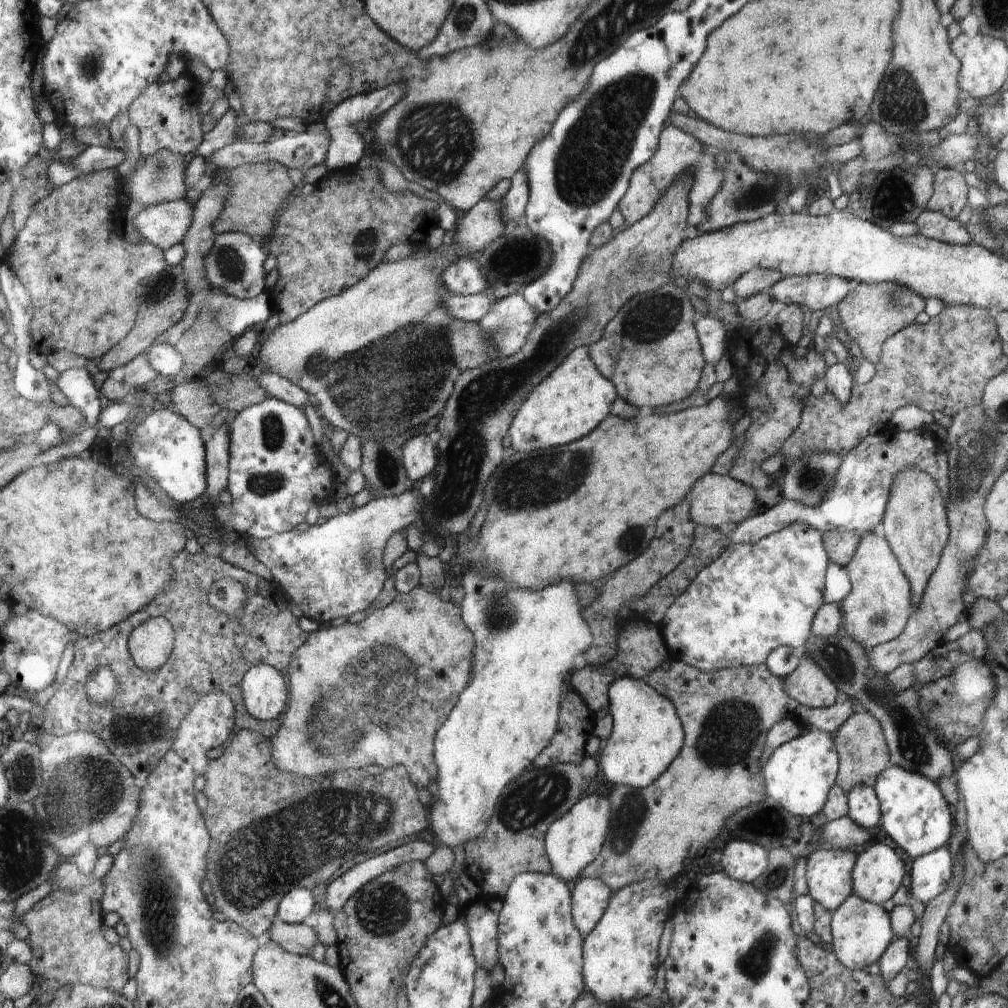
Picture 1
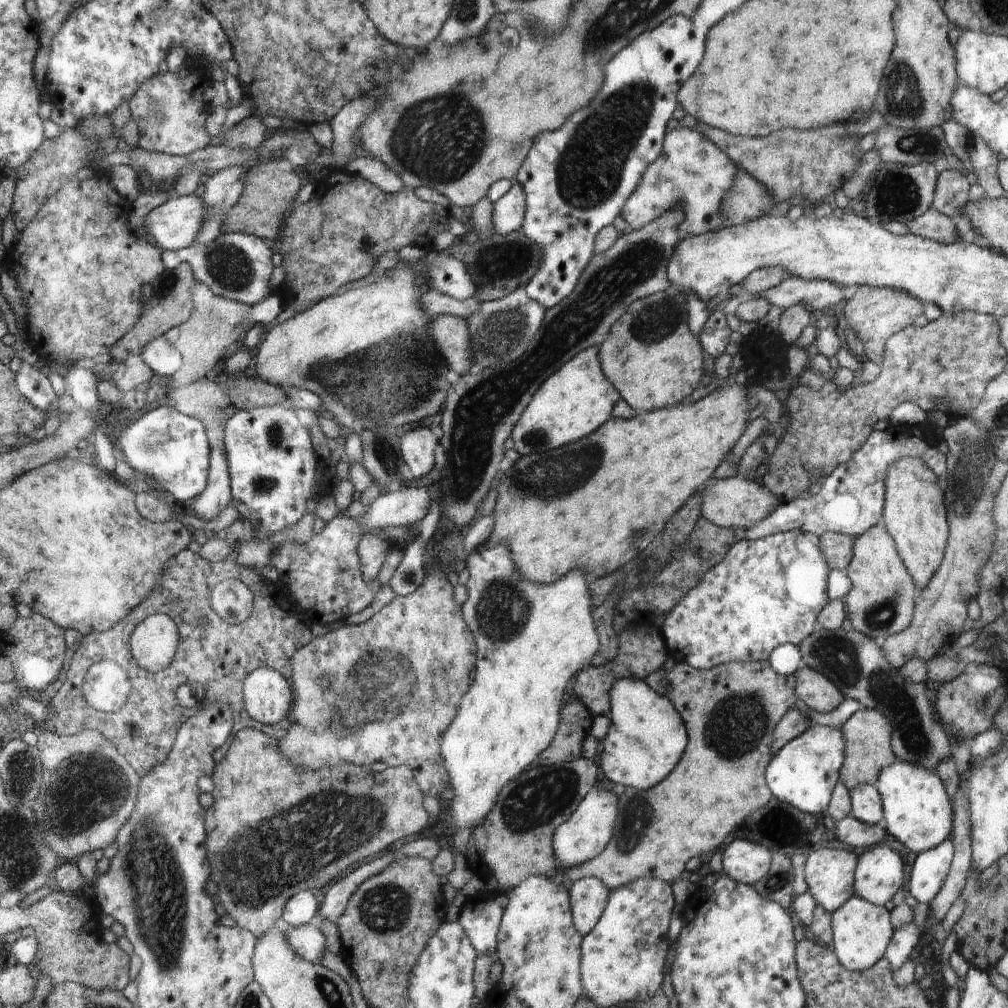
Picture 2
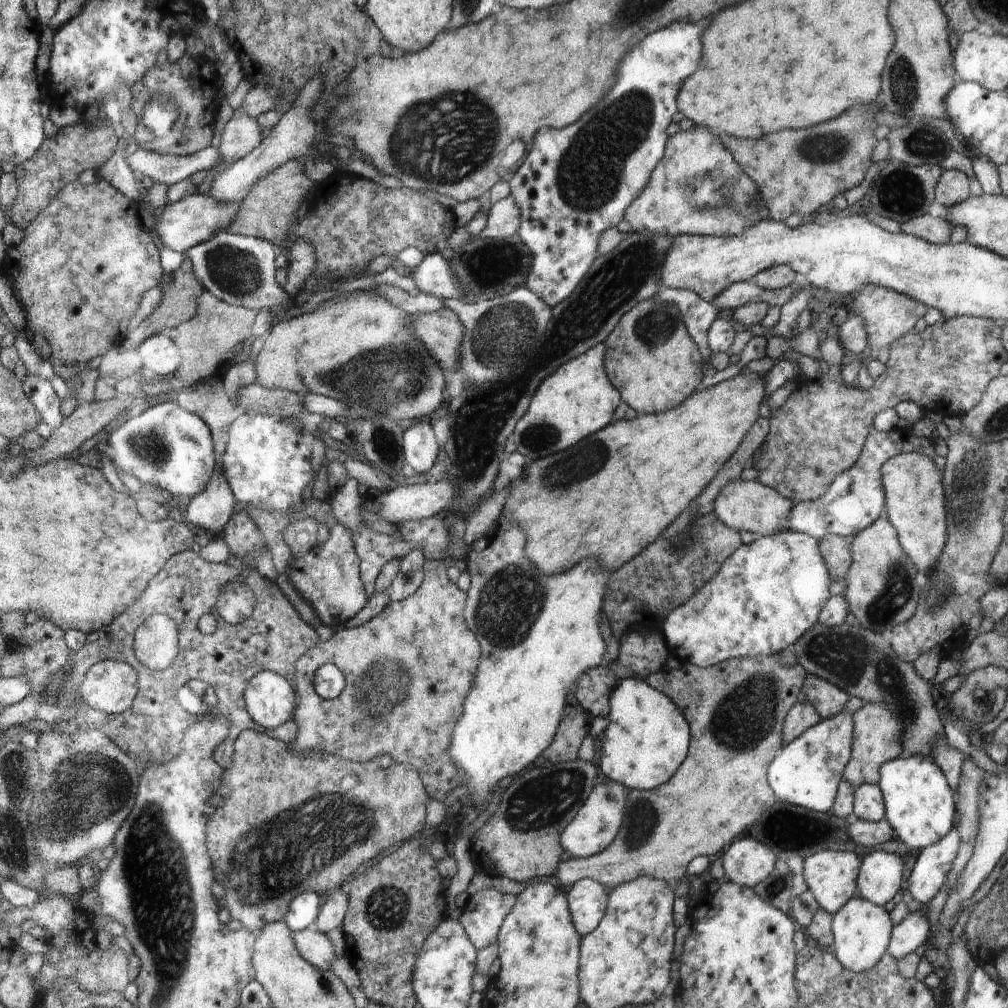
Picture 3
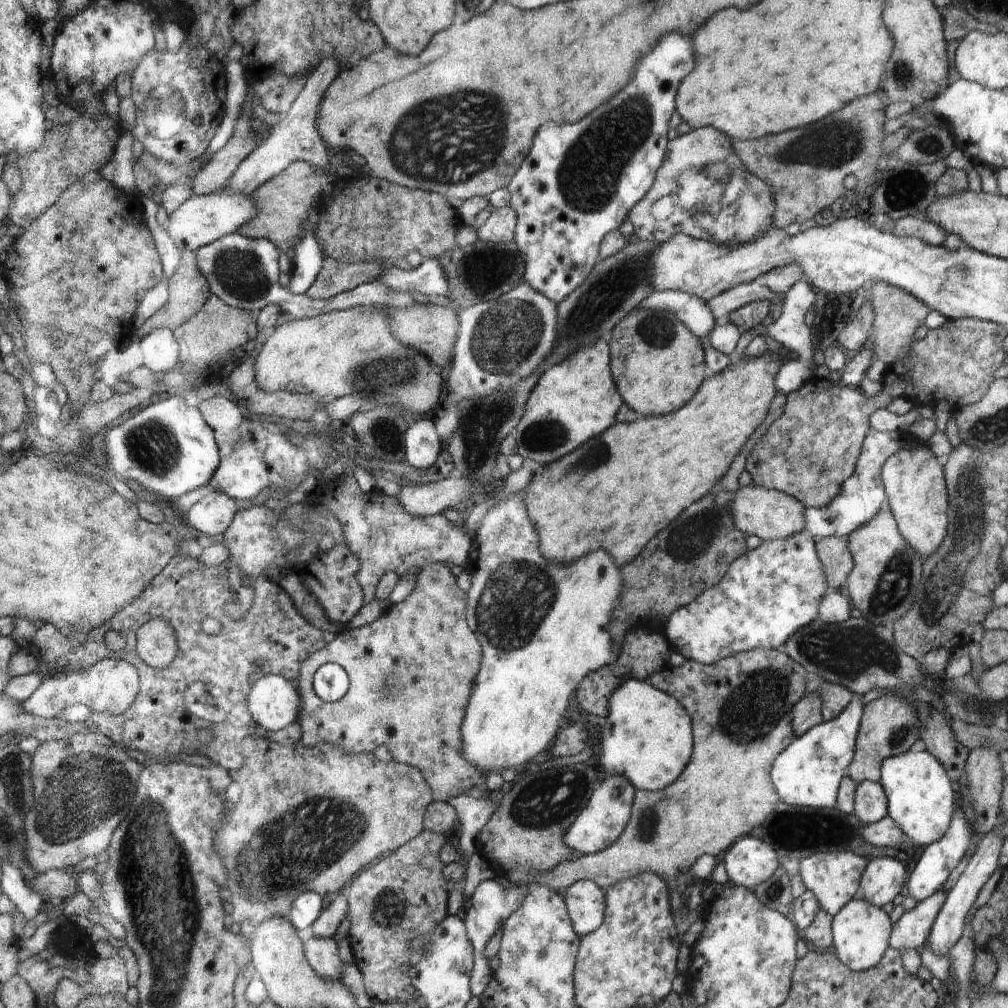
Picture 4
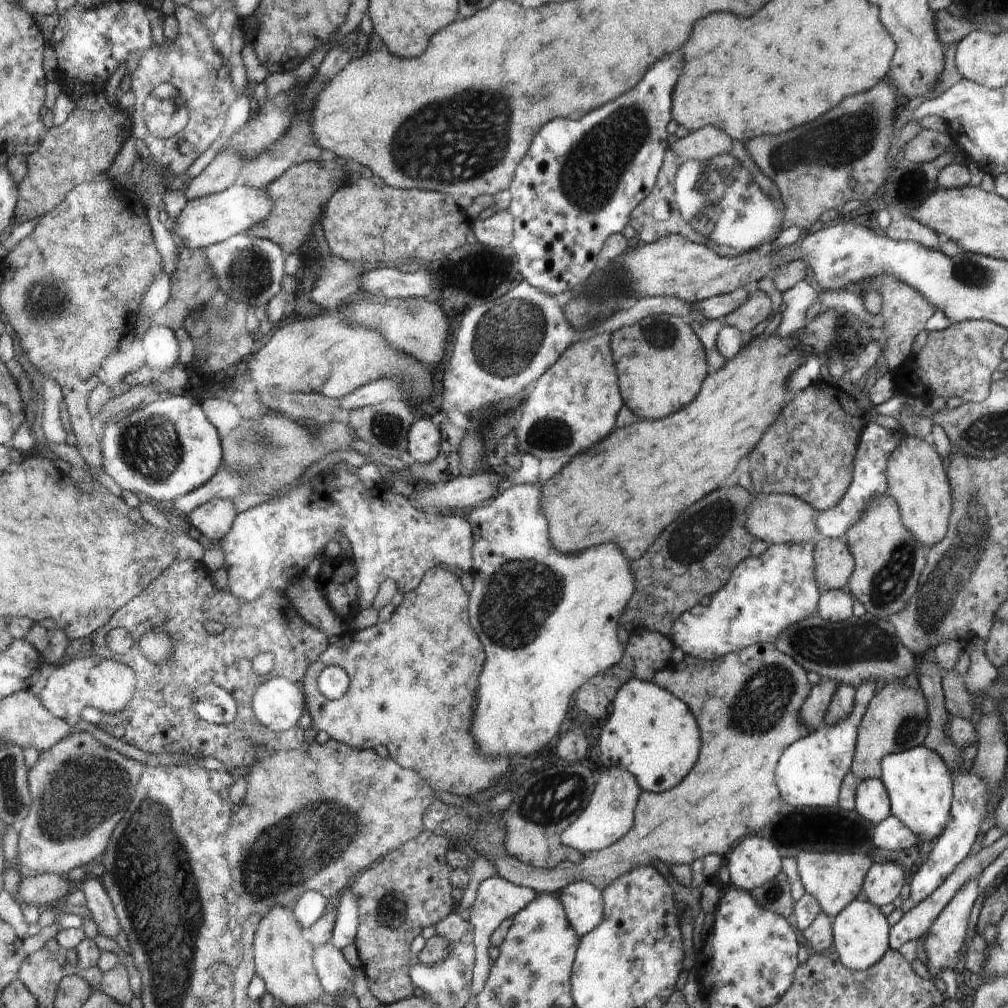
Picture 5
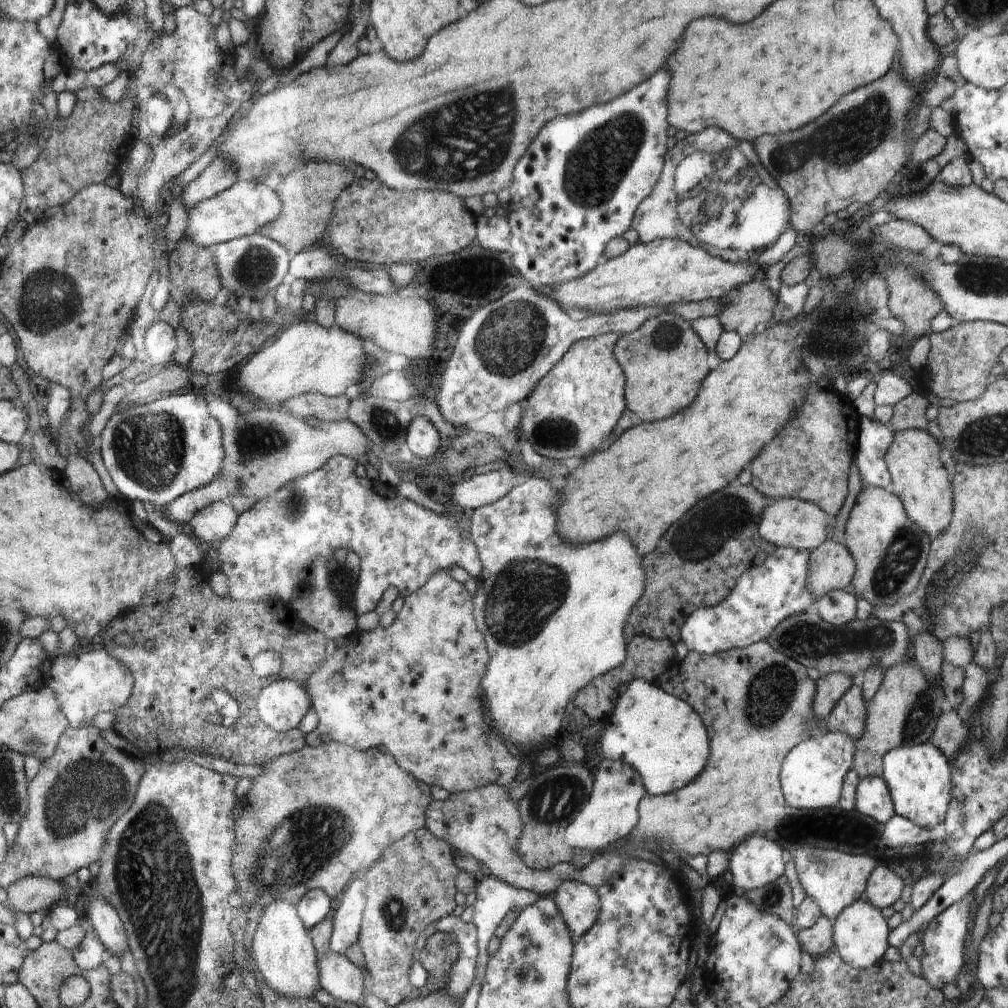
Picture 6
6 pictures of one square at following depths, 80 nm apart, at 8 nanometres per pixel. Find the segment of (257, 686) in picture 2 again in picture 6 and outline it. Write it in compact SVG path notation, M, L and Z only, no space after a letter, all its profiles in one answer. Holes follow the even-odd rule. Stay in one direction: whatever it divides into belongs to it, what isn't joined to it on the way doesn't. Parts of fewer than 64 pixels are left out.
M276 680L262 688L257 699L257 714L270 729L284 733L300 724L310 708L310 700L295 681Z

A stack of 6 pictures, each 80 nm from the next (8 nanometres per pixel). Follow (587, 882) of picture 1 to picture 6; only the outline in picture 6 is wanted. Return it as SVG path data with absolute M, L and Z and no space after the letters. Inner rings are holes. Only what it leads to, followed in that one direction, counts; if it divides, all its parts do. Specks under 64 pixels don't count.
M566 881L553 897L574 940L584 937L596 924L600 914L600 900L594 887L590 888L588 884L579 881Z

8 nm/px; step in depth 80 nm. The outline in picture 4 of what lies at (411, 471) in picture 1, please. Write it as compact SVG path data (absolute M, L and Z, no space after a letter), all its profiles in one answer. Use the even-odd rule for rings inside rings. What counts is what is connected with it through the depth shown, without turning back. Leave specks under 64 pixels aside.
M419 417L407 428L405 460L414 468L425 469L432 466L438 460L438 454L442 449L432 420L422 420Z

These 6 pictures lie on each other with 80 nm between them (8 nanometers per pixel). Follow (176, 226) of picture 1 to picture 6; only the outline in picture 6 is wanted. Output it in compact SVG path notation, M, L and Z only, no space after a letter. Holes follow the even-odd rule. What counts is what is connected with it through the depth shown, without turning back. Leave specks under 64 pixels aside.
M240 182L232 184L217 196L208 200L200 200L194 208L187 210L188 221L185 237L196 246L211 247L219 243L226 243L234 238L252 235L262 230L270 222L277 221L281 214L282 202L276 192L260 182Z

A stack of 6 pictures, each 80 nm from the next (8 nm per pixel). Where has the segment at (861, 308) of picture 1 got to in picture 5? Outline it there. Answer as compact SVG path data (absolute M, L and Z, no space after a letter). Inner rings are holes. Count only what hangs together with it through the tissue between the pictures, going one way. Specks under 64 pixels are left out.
M884 275L881 278L879 291L882 295L881 310L878 313L880 320L883 320L882 329L888 334L888 339L883 348L882 354L888 362L888 368L891 372L899 369L910 358L912 342L914 338L926 328L926 320L934 314L934 305L920 294L914 287L898 280L895 276Z

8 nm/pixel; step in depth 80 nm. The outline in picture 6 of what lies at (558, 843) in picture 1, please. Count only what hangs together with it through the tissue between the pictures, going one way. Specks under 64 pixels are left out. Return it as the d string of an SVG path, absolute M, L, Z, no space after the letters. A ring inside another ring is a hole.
M602 760L594 778L590 801L566 830L566 842L580 850L604 851L610 844L630 835L636 827L640 821L638 806L646 794L641 774L633 767L618 760Z

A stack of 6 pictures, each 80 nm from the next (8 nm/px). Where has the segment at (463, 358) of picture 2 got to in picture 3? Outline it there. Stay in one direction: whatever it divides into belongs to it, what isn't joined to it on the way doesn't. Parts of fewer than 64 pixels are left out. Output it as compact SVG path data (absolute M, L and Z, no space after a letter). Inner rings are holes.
M442 307L434 312L412 315L409 330L430 350L440 366L447 372L460 370L460 346L463 324L452 309Z

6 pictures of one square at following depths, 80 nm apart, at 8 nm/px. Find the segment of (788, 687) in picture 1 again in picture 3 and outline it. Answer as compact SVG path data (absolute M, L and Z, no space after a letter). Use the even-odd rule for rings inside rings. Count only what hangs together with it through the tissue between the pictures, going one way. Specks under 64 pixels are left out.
M820 677L807 678L804 684L806 696L821 716L821 720L836 717L843 712L851 697L849 694Z

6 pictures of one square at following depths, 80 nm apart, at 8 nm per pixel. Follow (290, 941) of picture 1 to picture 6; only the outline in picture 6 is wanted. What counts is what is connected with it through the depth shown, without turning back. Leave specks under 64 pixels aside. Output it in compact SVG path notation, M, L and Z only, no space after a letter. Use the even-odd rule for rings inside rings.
M328 950L319 960L318 967L320 988L338 1000L360 1004L364 985L360 967L332 950Z

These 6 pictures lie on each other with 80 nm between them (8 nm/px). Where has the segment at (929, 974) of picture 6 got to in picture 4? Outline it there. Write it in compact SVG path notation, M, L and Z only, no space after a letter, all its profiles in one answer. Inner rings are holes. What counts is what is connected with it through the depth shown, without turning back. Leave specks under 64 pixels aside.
M992 832L982 836L983 840L976 849L976 853L972 855L964 872L960 874L956 884L948 891L946 900L935 918L930 934L928 935L928 946L934 954L938 956L948 956L951 948L962 938L964 927L966 926L966 914L970 912L970 908L974 906L974 901L978 898L981 888L986 884L991 874L999 866L999 858L1001 856L1001 848L1004 838L993 834Z

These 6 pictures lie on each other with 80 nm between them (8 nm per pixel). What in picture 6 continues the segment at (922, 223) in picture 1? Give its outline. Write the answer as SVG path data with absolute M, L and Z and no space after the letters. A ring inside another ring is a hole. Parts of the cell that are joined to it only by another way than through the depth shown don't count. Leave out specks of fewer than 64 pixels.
M892 216L890 222L876 228L880 234L878 238L888 240L890 245L906 248L918 254L926 254L927 258L941 258L940 244L918 224L908 220L901 220Z

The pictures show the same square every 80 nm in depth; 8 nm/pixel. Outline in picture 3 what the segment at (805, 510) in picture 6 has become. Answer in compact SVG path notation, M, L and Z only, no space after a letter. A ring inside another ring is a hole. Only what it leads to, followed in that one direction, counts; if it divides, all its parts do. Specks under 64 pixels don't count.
M738 480L726 485L715 500L715 514L731 529L756 532L760 536L777 535L789 528L789 514L793 503L777 490L758 481Z

